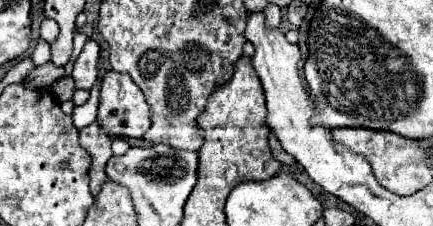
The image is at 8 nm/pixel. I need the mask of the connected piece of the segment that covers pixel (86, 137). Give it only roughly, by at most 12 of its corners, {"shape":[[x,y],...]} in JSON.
{"shape":[[97,122],[79,132],[81,146],[93,158],[91,192],[107,180],[105,164],[113,156],[111,136]]}

